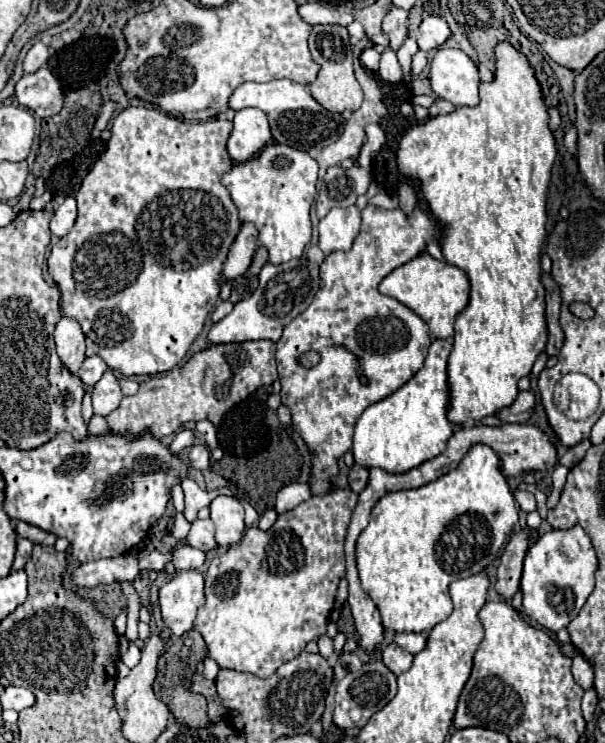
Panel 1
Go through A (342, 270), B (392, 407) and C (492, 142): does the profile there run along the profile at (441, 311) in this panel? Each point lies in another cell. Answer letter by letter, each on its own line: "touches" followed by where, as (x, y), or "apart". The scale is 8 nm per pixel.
A: touches (399, 300)
B: touches (442, 338)
C: touches (469, 292)

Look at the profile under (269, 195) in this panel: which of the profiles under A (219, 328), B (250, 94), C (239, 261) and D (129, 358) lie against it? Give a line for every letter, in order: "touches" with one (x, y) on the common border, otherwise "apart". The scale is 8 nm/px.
A: touches (284, 262)
B: touches (292, 147)
C: touches (255, 227)
D: touches (230, 193)

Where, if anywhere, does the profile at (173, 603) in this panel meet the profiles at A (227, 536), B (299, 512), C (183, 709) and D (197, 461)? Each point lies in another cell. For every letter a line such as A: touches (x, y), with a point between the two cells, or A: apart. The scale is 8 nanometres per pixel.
A: apart
B: touches (203, 602)
C: touches (183, 634)
D: apart

